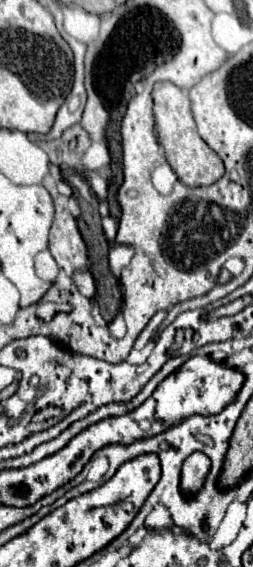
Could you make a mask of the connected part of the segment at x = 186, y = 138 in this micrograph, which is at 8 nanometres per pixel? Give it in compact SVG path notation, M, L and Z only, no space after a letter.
M156 84L154 86L154 116L156 116L156 130L158 130L158 142L164 146L166 160L178 174L180 182L184 182L190 188L200 186L212 186L224 176L224 162L218 158L218 154L200 138L196 130L196 122L190 110L190 100L184 90L176 88L174 84Z

